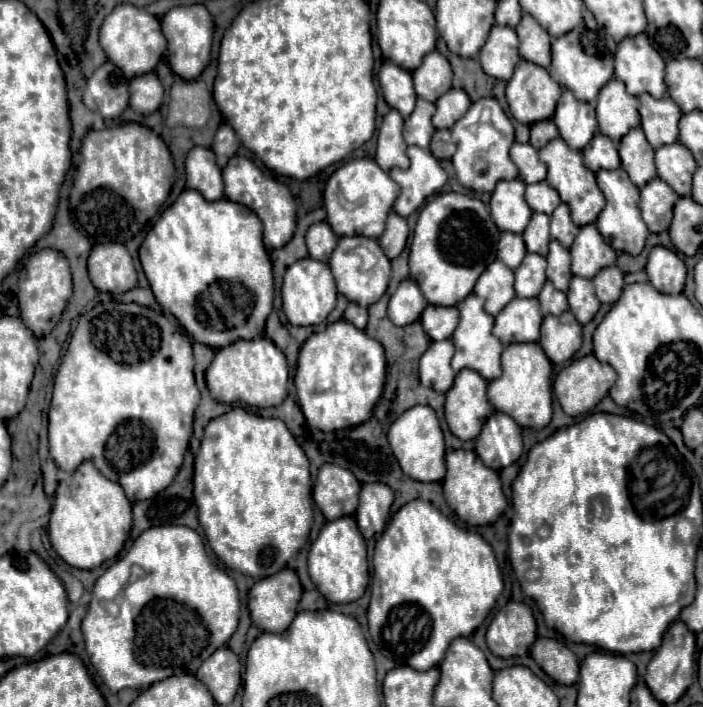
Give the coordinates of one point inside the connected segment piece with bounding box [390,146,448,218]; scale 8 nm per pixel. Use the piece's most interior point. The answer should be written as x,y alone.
425,177

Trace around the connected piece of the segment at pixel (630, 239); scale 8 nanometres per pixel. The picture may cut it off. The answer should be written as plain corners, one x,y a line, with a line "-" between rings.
616,168
616,170
602,170
596,174
598,178
598,186
606,198
606,208
600,212
598,220
596,220
596,226
598,230
602,232
602,236
616,248
616,250
622,250
622,252
628,252
632,256
640,254
642,248
644,248
644,242
646,242
646,236
650,234
650,230
646,228
644,220
642,220
642,214
640,214
640,208
638,208
638,200
640,200
640,194
638,194
638,188
630,182
630,178
626,176
626,170
624,168

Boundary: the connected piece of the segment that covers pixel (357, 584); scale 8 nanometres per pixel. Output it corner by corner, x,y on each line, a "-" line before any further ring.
342,516
338,520
332,520
320,530
308,554
308,572
316,588
330,602
348,604
362,598
370,580
368,556
366,556
366,542
358,532
358,524
352,516

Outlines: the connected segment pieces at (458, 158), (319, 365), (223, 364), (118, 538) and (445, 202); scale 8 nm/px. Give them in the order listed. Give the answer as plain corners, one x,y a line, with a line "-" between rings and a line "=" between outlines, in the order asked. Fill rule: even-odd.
482,98
472,104
468,114
454,124
454,144
456,154
452,156
452,164
456,170
456,178
460,184
474,192
492,192
494,184
498,180
516,180
518,168
514,168
514,162
510,160
510,146
514,144
514,126
508,120
508,116
502,112
500,104
494,98
-
482,114
488,114
486,118
-
482,126
492,128
492,134
480,136
480,130
486,130
-
500,132
500,136
496,136
=
346,320
328,324
326,330
312,334
304,342
294,378
298,402
308,426
322,432
354,428
370,420
374,406
382,396
384,380
386,358
382,344
=
266,336
256,340
238,340
216,352
214,362
206,370
206,384
210,396
224,404
242,402
252,408
280,406
288,396
288,362
282,350
=
84,462
76,472
60,472
60,484
48,524
48,534
56,554
74,568
92,570
102,562
116,558
132,526
132,504
122,486
104,478
92,462
=
456,192
434,196
420,212
410,246
410,278
422,288
428,304
456,306
464,300
478,276
496,260
500,230
484,202

